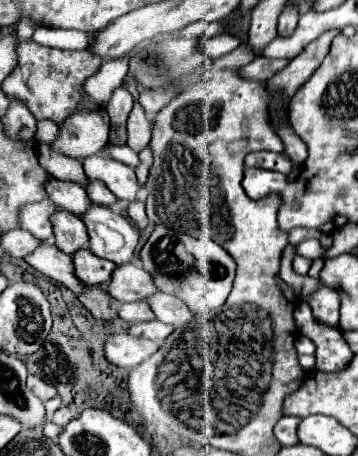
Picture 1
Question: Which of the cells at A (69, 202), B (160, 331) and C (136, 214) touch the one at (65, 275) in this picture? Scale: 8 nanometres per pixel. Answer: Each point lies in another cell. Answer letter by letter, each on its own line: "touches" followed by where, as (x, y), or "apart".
A: apart
B: apart
C: apart

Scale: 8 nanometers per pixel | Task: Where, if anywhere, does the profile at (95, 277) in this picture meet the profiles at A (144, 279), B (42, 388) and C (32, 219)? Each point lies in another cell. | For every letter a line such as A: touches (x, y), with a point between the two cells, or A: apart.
A: touches (110, 276)
B: apart
C: apart

